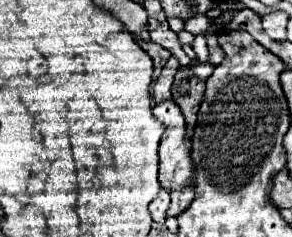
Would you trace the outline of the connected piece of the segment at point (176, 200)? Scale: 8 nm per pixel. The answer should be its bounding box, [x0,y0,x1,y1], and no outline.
[167,184,195,216]

